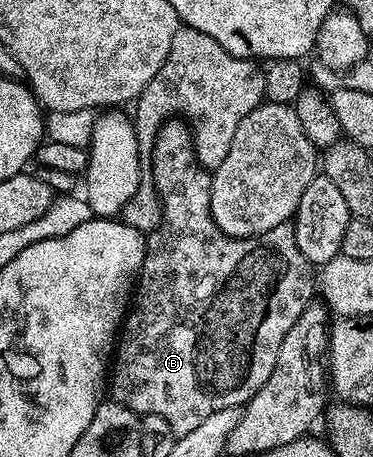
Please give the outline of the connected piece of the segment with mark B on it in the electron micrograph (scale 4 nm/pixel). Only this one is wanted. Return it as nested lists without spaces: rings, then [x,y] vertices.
[[[175,117],[167,119],[163,122],[162,126],[158,128],[158,135],[154,138],[154,147],[150,151],[148,156],[148,175],[154,185],[154,190],[158,196],[159,204],[162,208],[162,220],[158,228],[146,235],[146,256],[142,262],[142,270],[136,279],[136,290],[132,295],[132,306],[127,310],[120,328],[120,334],[116,339],[116,350],[112,355],[112,370],[108,375],[108,395],[113,402],[124,405],[128,409],[132,409],[135,413],[141,417],[144,415],[159,415],[164,417],[164,421],[168,421],[168,425],[172,425],[172,433],[175,437],[183,435],[184,433],[192,433],[192,429],[196,429],[196,425],[200,425],[200,421],[204,421],[204,417],[208,417],[212,413],[216,413],[220,409],[228,409],[229,407],[241,408],[246,404],[253,395],[262,388],[264,381],[268,381],[268,377],[272,373],[272,369],[276,365],[276,353],[280,353],[280,341],[284,341],[284,333],[288,333],[288,329],[298,320],[300,313],[304,311],[306,306],[309,306],[310,300],[316,293],[316,279],[312,274],[312,264],[304,257],[304,253],[300,253],[300,249],[296,245],[296,237],[294,236],[294,229],[290,223],[281,223],[276,225],[274,229],[268,229],[268,233],[260,233],[259,235],[252,236],[251,239],[231,239],[229,235],[225,235],[220,228],[216,225],[216,221],[212,217],[210,212],[210,181],[212,178],[211,172],[206,170],[199,163],[197,156],[194,154],[194,136],[191,128],[187,126],[181,118]]]

